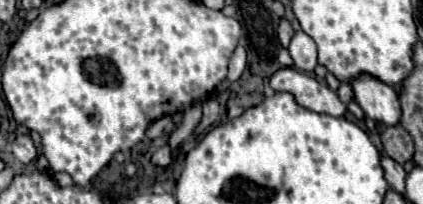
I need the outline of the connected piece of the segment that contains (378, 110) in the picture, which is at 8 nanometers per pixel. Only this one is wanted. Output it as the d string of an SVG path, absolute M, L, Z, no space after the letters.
M359 77L359 81L351 81L351 87L355 91L355 101L361 105L369 119L385 127L399 123L401 103L391 85L383 85L373 77Z

